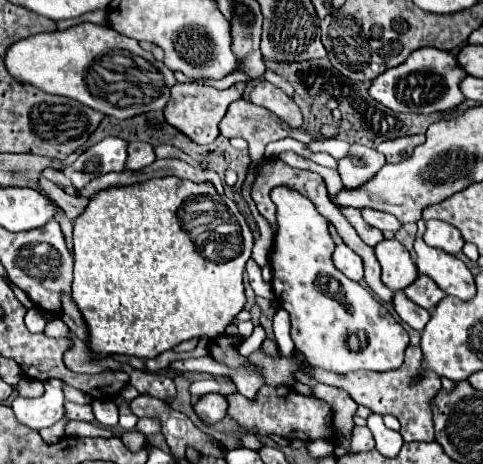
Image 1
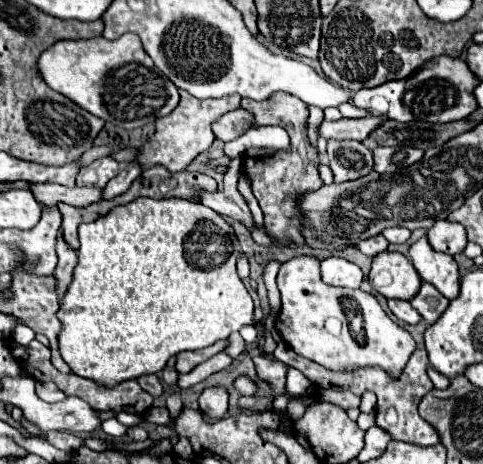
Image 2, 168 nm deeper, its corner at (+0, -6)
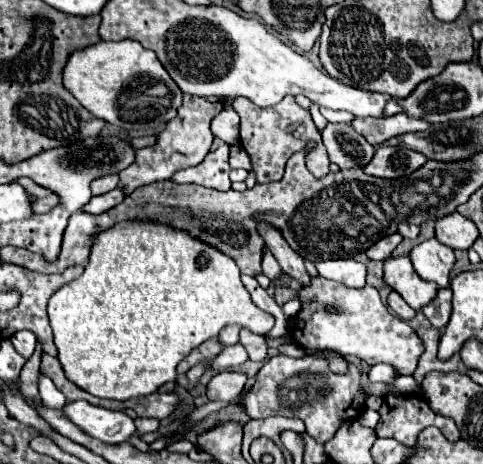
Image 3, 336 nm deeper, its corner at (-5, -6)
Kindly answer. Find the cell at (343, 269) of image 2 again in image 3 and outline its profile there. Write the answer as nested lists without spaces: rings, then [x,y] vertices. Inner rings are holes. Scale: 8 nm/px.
[[[330,259],[330,261],[320,261],[316,263],[318,273],[324,279],[338,281],[346,287],[360,289],[364,287],[364,277],[366,277],[366,267],[360,261],[354,259]]]

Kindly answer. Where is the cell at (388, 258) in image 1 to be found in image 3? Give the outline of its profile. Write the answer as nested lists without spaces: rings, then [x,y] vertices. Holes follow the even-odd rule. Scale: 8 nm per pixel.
[[[408,255],[402,257],[388,257],[384,261],[384,283],[400,293],[412,309],[420,311],[428,301],[434,299],[438,287],[436,283],[428,283],[416,275],[412,261]]]

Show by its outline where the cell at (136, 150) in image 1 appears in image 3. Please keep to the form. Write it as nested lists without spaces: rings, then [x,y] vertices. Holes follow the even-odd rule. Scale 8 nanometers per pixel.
[[[116,187],[116,189],[112,189],[110,193],[92,197],[92,199],[88,201],[88,205],[84,205],[84,211],[98,215],[98,213],[104,213],[104,211],[116,207],[118,203],[122,203],[122,199],[124,199],[124,187]]]

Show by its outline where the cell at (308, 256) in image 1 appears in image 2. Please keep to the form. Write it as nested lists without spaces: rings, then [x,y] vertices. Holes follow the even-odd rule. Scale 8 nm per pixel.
[[[295,257],[281,265],[277,285],[281,291],[283,309],[277,315],[275,329],[279,331],[281,339],[301,357],[329,367],[331,371],[345,371],[355,365],[377,365],[391,375],[399,375],[415,351],[415,339],[411,333],[391,321],[371,293],[325,285],[321,281],[319,261],[313,257]],[[351,315],[361,315],[363,319],[361,339],[353,337],[349,329]]]

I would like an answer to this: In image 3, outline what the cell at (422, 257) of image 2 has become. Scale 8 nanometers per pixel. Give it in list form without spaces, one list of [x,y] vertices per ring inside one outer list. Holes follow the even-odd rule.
[[[428,239],[410,251],[410,259],[422,279],[432,281],[438,287],[450,287],[450,271],[456,263],[452,249],[436,239]]]

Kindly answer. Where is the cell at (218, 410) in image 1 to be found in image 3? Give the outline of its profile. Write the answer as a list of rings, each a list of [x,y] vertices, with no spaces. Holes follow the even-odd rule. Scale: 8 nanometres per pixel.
[[[224,371],[218,373],[210,379],[206,387],[206,395],[210,401],[220,401],[220,403],[234,403],[242,389],[246,385],[246,375],[238,371]]]

